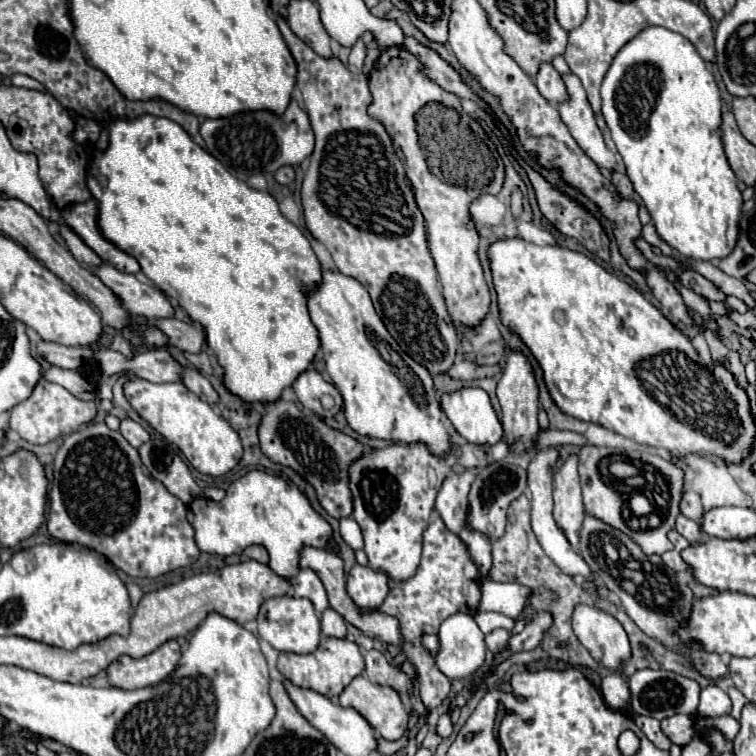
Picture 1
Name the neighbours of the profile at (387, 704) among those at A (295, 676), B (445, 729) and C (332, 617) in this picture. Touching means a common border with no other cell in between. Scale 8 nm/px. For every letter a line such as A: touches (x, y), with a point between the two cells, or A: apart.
A: touches (347, 685)
B: apart
C: apart

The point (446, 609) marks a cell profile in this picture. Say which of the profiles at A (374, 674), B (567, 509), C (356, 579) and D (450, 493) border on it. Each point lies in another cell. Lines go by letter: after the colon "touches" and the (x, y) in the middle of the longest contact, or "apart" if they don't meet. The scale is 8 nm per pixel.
A: touches (394, 665)
B: apart
C: touches (383, 600)
D: touches (444, 523)

